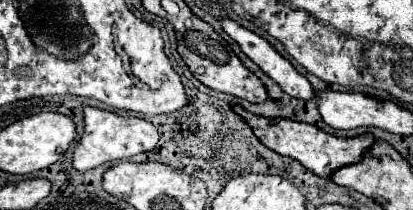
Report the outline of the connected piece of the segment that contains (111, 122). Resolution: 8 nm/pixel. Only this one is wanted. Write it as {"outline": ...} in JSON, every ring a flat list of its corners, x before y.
{"outline":[[85,107,83,123,85,123,85,129,83,129,79,145,73,151,73,161,71,161,73,167,81,173,109,161,121,161,137,153,153,151,159,141,159,133,149,121,137,119,137,117,121,117,97,107]]}

